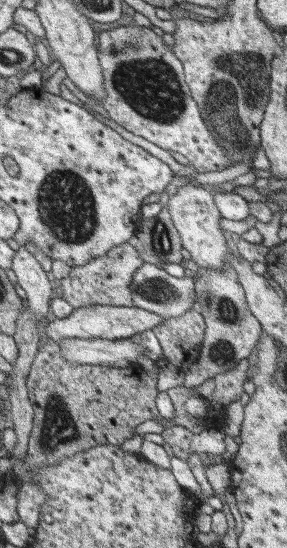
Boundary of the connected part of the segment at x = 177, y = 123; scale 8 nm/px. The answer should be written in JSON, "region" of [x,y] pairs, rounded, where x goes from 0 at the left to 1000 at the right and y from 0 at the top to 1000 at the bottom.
{"region":[[[474,46],[362,55],[345,64],[341,88],[376,168],[345,190],[366,210],[564,274],[634,283],[679,316],[774,310],[819,299],[819,285],[746,259],[704,226],[631,115],[551,62]]]}

